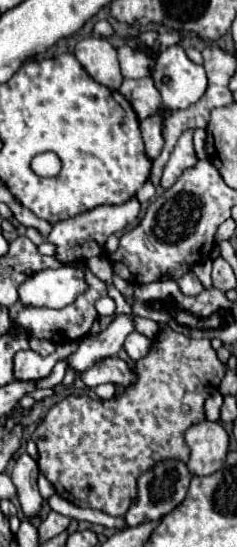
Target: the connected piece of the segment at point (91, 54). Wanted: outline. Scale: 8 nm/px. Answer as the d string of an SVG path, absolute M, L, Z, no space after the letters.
M88 37L76 43L74 57L88 71L88 75L106 85L108 89L118 89L122 81L118 53L104 37Z

